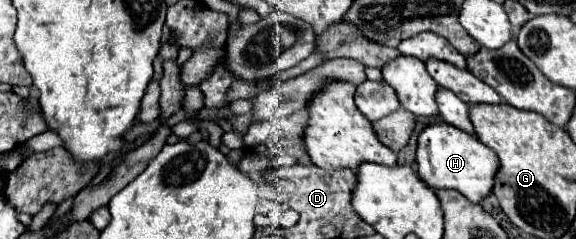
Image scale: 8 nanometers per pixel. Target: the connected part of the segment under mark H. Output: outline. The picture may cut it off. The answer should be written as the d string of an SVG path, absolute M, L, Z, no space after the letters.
M434 122L424 126L418 136L416 164L420 178L428 186L458 190L470 202L480 202L492 190L494 174L498 170L498 158L488 146L484 146L476 136L466 134L448 122Z

